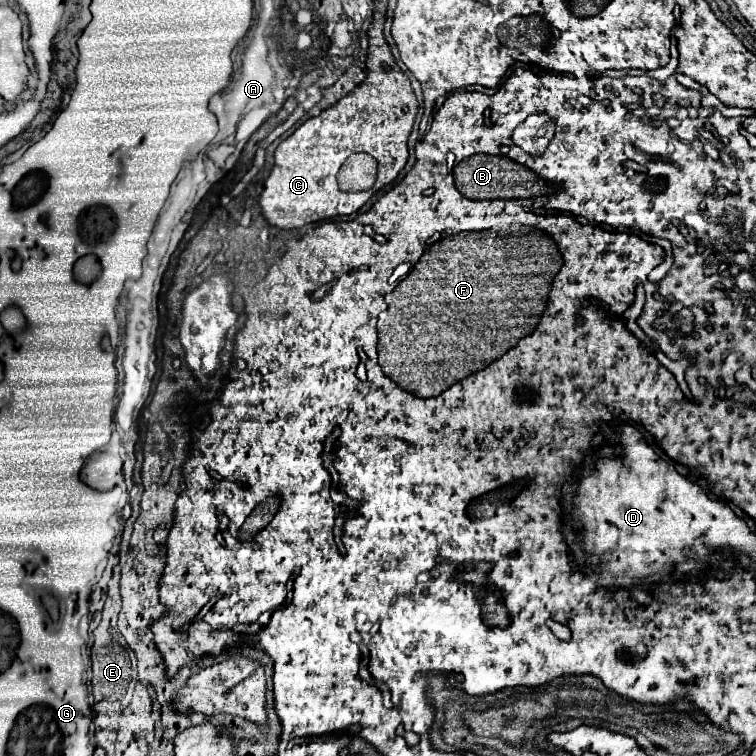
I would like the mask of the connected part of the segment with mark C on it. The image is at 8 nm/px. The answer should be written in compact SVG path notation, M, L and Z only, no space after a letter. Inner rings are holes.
M388 44L368 50L368 78L346 94L340 102L324 110L320 116L308 118L276 148L276 164L264 182L260 196L262 214L270 226L292 230L312 222L320 222L334 216L348 216L358 212L382 186L390 184L406 166L409 149L406 140L412 132L416 118L416 96L410 80L396 66ZM376 84L382 86L376 86ZM372 122L372 128L370 128ZM366 152L378 162L376 184L362 194L346 194L336 184L336 174L348 154Z

